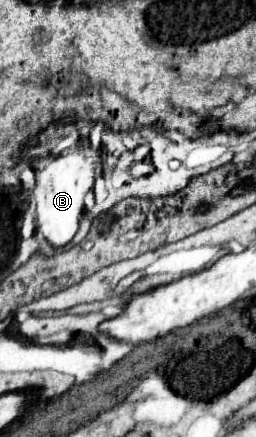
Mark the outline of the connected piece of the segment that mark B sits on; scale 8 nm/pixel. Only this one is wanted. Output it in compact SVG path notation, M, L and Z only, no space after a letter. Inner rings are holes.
M81 142L77 146L77 150L73 154L65 154L65 156L57 156L53 160L41 160L41 166L35 170L35 226L39 230L39 234L43 238L47 238L55 248L65 246L77 232L79 228L79 218L83 214L83 200L87 196L87 192L91 190L93 182L95 182L95 164L103 162L105 152L103 150L93 150L91 146L85 148Z

